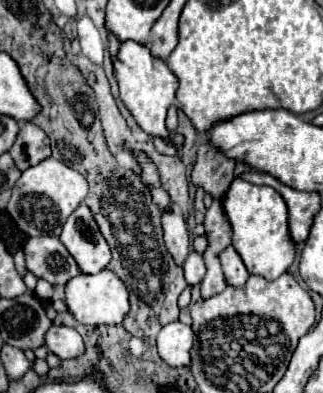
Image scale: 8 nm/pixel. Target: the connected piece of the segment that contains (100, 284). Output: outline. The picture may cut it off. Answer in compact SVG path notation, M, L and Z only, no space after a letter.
M101 270L99 274L79 274L65 284L65 304L73 318L81 324L119 324L129 312L129 292L123 282L111 272Z

